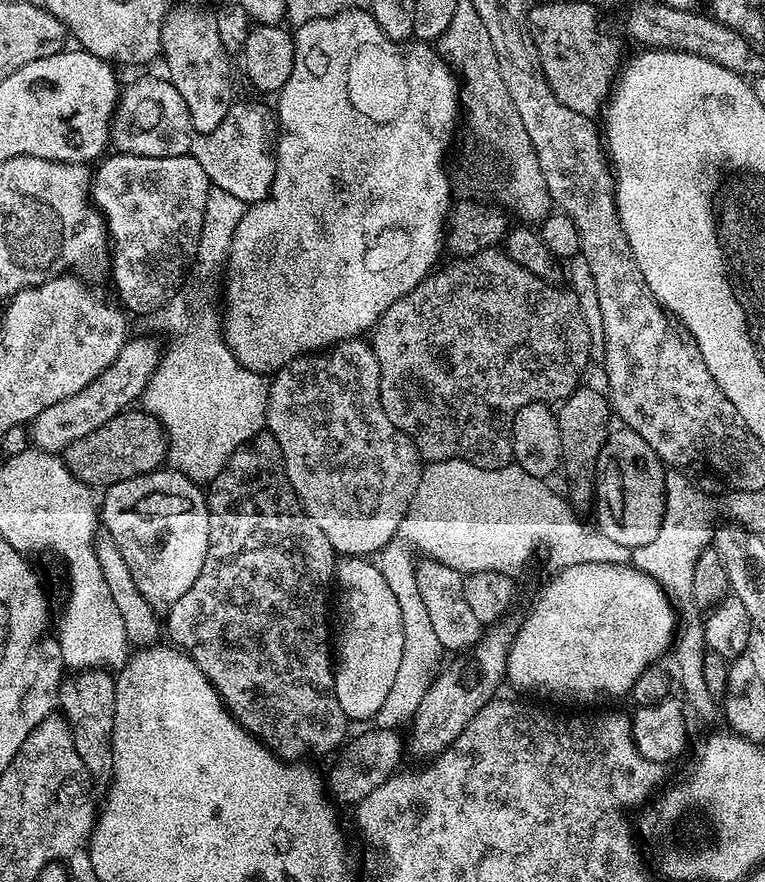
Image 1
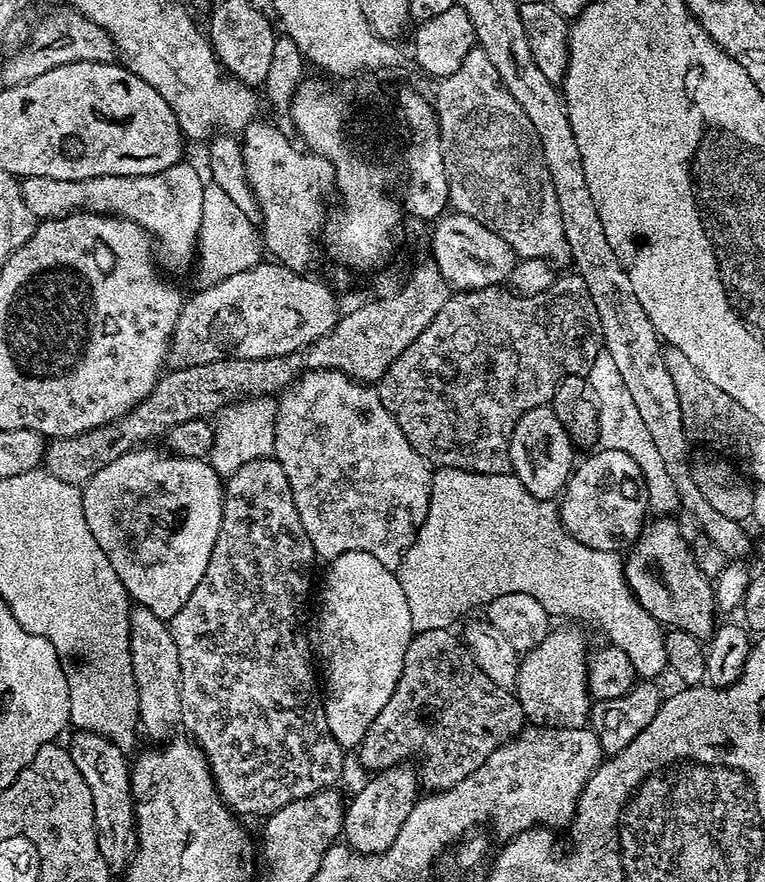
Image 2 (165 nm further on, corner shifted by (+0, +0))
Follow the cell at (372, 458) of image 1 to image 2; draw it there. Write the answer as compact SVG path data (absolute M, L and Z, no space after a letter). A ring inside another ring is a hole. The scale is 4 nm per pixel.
M310 368L300 372L298 378L279 393L274 404L276 410L276 429L274 430L274 458L286 470L286 478L290 482L290 490L294 494L294 506L298 506L298 518L302 518L302 530L306 530L306 538L310 538L310 546L316 551L317 557L325 561L333 560L347 552L365 552L374 554L382 566L396 570L399 569L400 560L406 554L406 550L412 544L412 538L418 527L418 510L428 507L430 494L432 493L433 469L427 460L423 460L406 442L406 434L398 430L398 422L382 406L382 398L375 387L360 383L359 380L351 380L345 372L339 372L333 368Z

